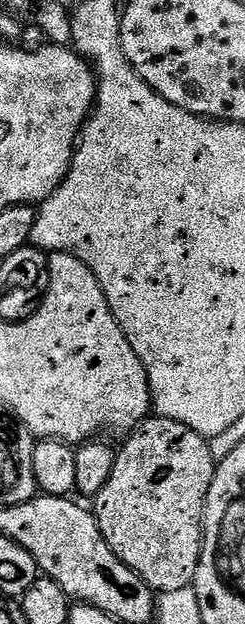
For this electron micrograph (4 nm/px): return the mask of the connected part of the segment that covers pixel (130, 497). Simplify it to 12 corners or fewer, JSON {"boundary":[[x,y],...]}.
{"boundary":[[151,416],[92,513],[159,595],[191,585],[211,443]]}

